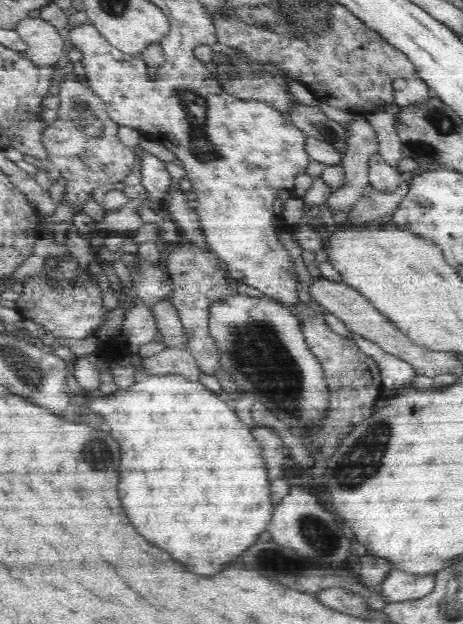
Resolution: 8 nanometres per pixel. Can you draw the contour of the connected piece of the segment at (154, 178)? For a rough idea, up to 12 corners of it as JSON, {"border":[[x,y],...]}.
{"border":[[142,154],[141,183],[164,200],[172,183],[165,163]]}

